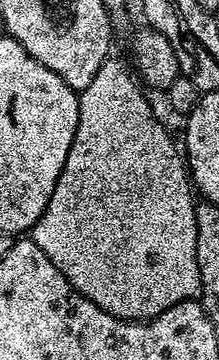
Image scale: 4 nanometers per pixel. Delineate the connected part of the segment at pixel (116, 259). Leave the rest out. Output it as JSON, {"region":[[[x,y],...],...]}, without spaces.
{"region":[[[108,59],[104,63],[100,63],[100,71],[96,71],[96,79],[92,79],[92,83],[88,83],[88,87],[78,93],[78,122],[76,123],[76,135],[72,139],[72,147],[68,151],[68,159],[64,159],[64,167],[60,171],[60,179],[56,183],[56,187],[52,191],[52,195],[48,199],[48,203],[40,215],[40,219],[34,225],[32,230],[32,239],[36,243],[36,247],[40,247],[44,251],[44,255],[48,255],[48,259],[52,259],[52,263],[56,263],[56,267],[64,276],[66,276],[68,283],[72,283],[72,287],[76,291],[80,291],[80,295],[82,297],[86,297],[92,303],[96,303],[96,307],[100,307],[104,311],[108,311],[113,315],[113,317],[119,317],[121,321],[151,321],[151,319],[158,317],[164,311],[168,311],[168,307],[176,307],[176,303],[193,301],[202,292],[202,284],[200,283],[200,267],[196,263],[196,215],[194,214],[196,197],[192,192],[192,182],[188,172],[188,166],[184,160],[183,154],[180,152],[179,146],[178,149],[174,146],[174,141],[170,138],[169,131],[166,130],[160,122],[158,122],[158,117],[154,114],[154,109],[150,106],[149,99],[145,97],[147,94],[144,92],[143,86],[135,80],[132,76],[131,70],[129,68],[126,70],[120,62],[114,60],[115,59]]]}

